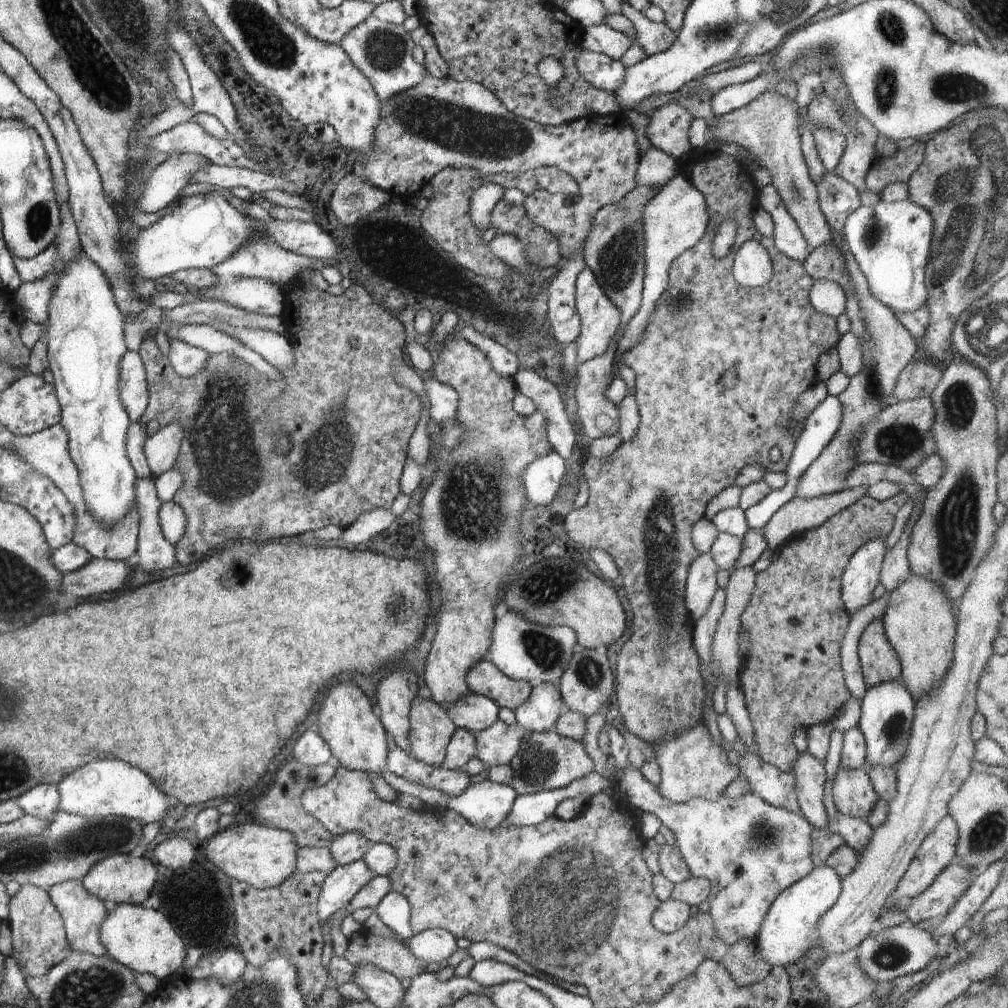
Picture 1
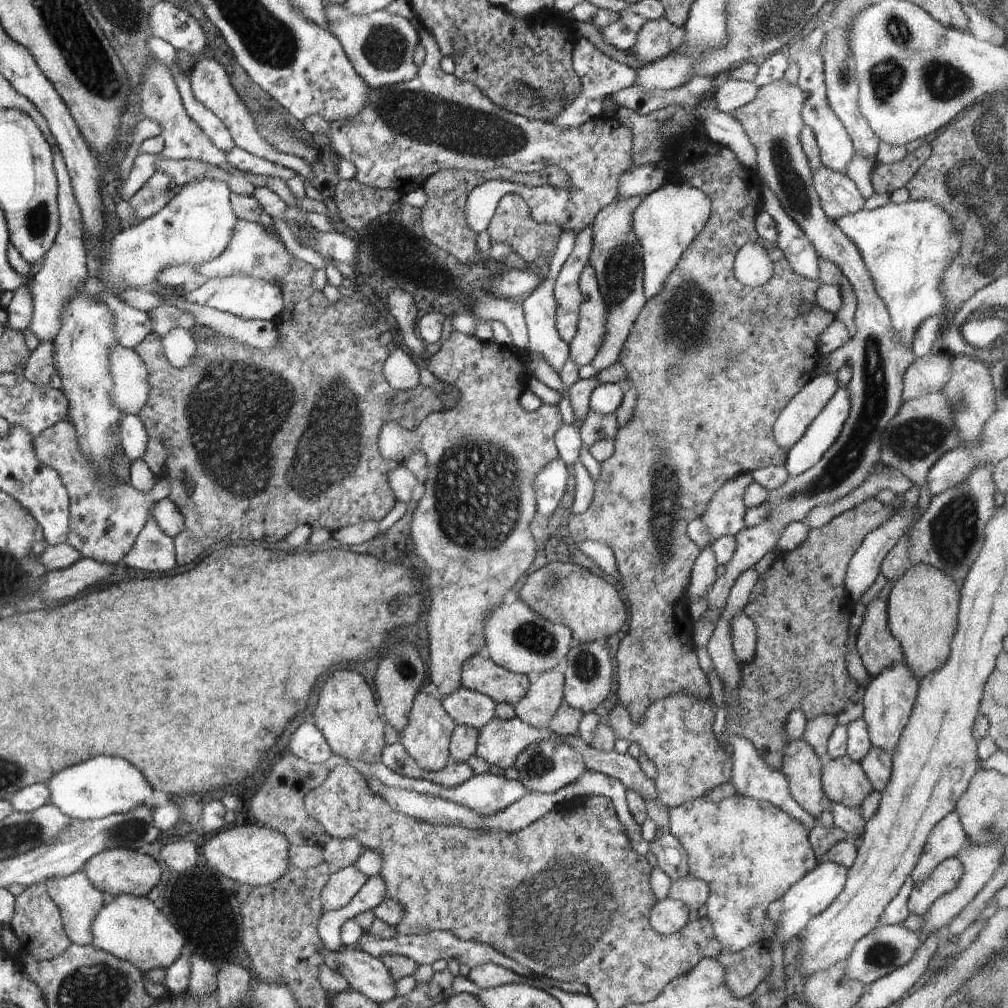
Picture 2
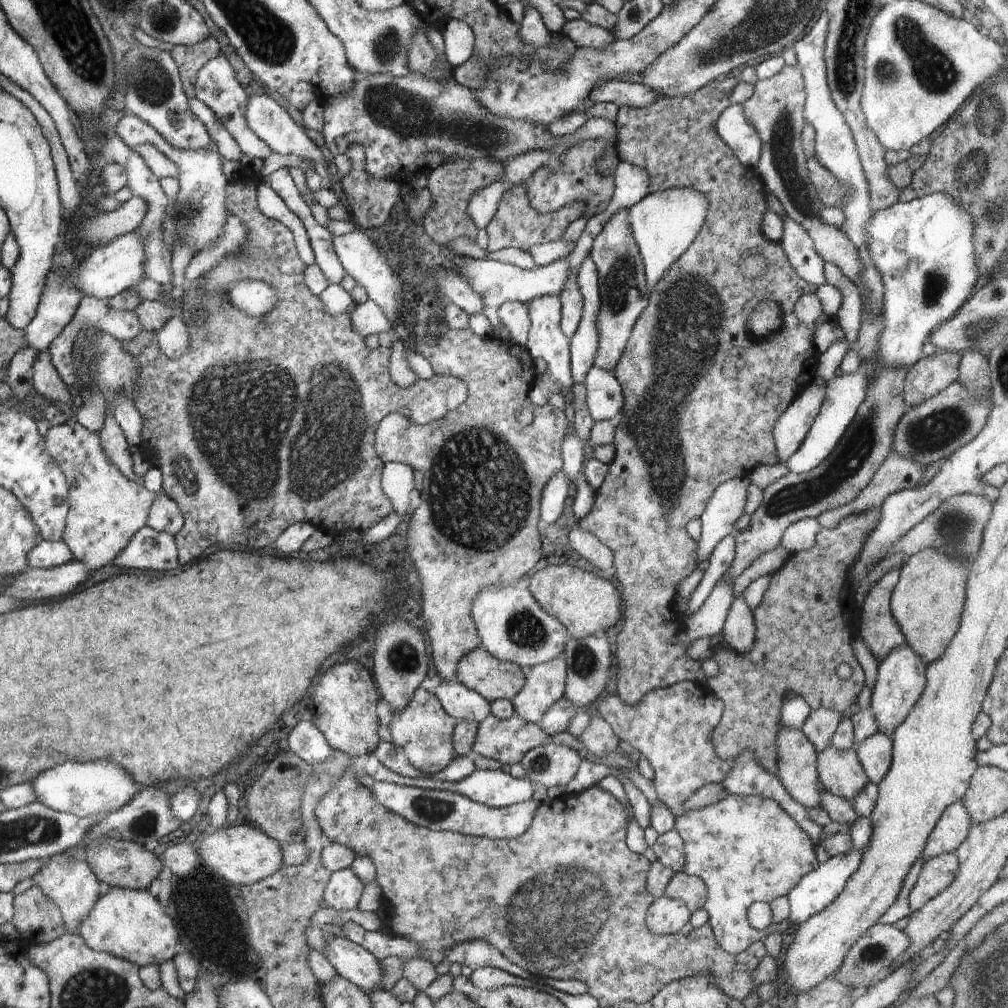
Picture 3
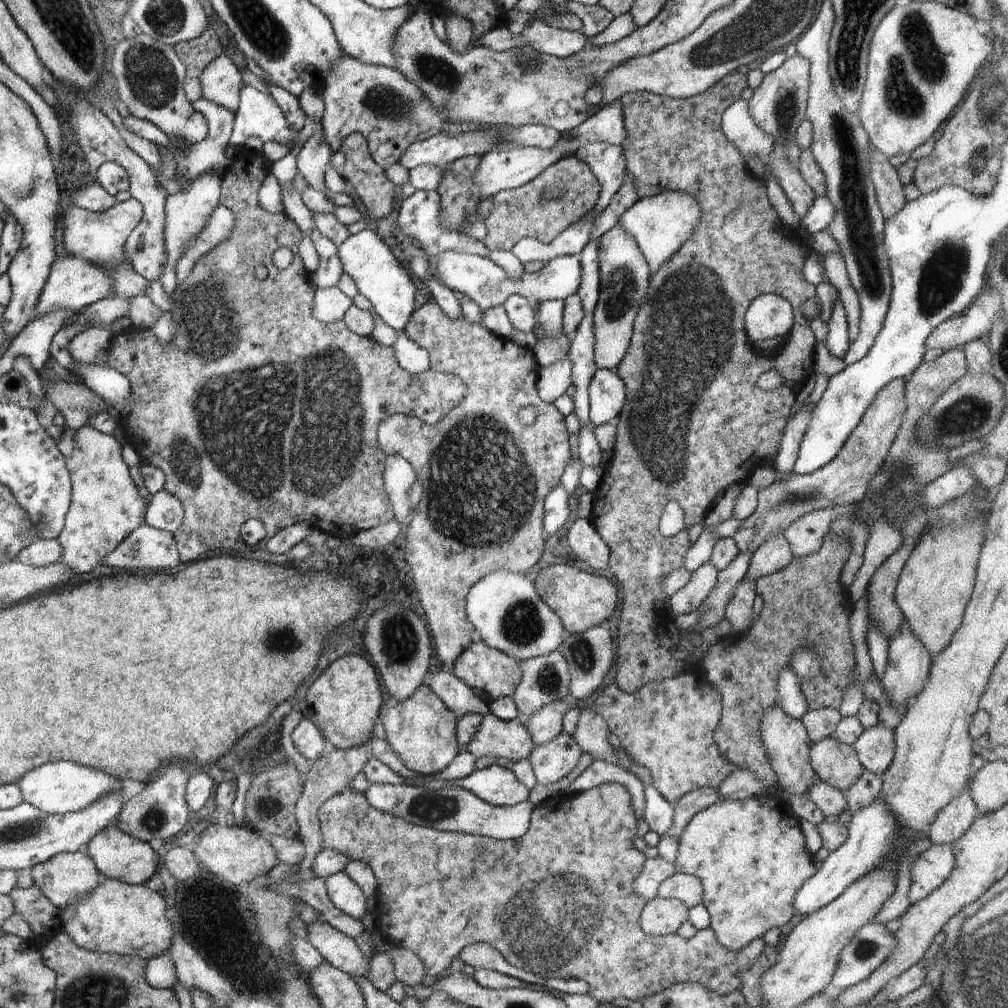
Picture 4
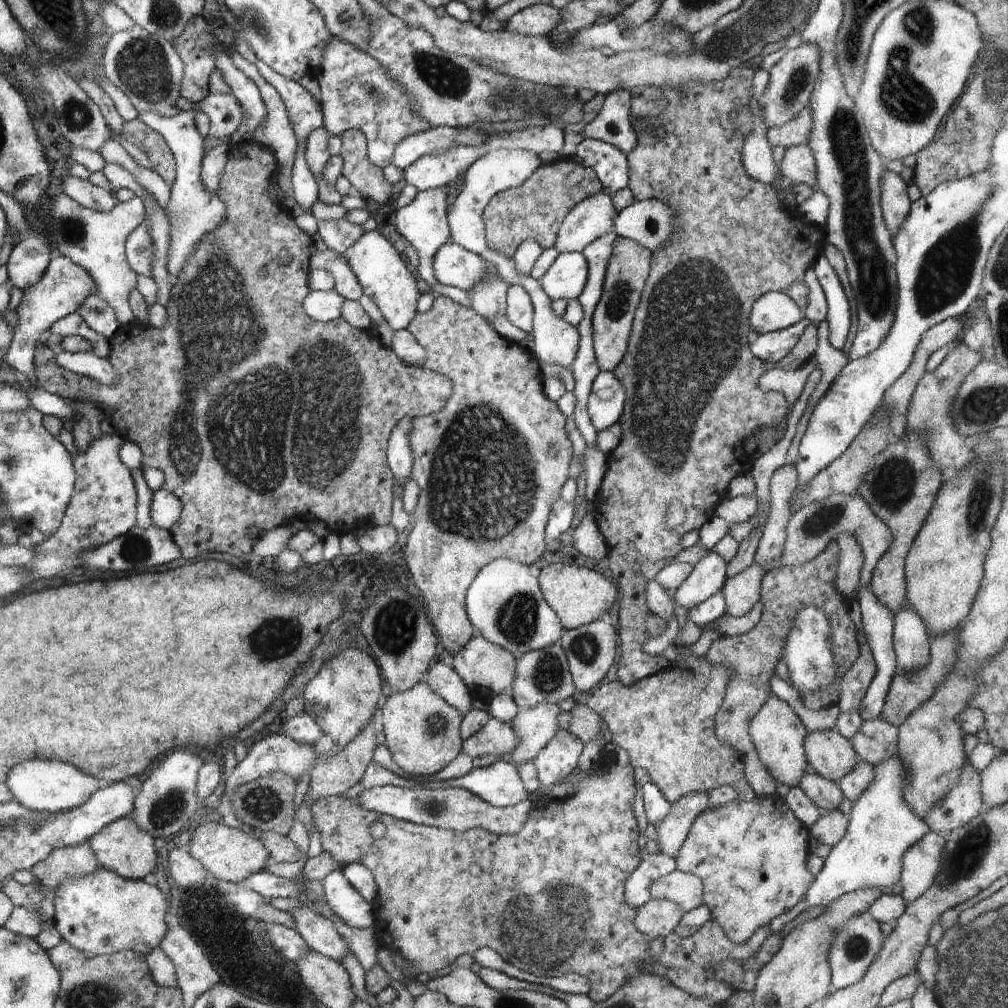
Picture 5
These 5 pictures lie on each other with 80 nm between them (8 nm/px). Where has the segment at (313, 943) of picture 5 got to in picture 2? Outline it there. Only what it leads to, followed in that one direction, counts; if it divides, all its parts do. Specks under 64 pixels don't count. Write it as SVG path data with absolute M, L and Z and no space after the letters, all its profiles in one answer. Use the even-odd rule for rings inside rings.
M342 946L337 952L341 975L352 989L367 996L378 1006L396 997L396 981L380 959L370 956L366 951L357 952L354 946Z

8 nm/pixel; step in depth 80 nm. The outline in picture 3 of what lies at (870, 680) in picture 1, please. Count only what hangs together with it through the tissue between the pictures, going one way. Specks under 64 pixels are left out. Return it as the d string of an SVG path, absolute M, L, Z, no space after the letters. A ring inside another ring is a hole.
M899 570L888 571L859 607L856 630L878 664L890 656L892 651L907 644L890 608L891 594L898 579Z

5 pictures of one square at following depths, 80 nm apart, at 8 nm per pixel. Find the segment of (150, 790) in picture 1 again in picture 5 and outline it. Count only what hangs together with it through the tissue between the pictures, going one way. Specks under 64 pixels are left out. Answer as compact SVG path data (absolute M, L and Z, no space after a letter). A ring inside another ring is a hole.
M32 760L26 764L15 766L7 774L5 782L14 798L31 812L61 813L84 804L98 788L98 779L82 772L69 762L46 762Z

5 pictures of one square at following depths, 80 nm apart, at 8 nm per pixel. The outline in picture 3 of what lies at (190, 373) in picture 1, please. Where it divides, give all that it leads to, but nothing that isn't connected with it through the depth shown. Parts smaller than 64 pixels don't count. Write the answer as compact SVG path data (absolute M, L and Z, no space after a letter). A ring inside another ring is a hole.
M180 316L169 322L154 334L164 355L173 361L178 360L189 349L189 334Z

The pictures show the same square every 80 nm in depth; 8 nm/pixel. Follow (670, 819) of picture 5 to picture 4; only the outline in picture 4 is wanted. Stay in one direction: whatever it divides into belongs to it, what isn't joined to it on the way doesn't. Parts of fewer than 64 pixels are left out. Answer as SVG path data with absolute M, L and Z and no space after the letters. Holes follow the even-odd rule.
M712 787L694 789L692 792L685 794L674 806L673 823L666 833L670 833L679 840L688 821L697 812L718 802L720 798L719 790Z

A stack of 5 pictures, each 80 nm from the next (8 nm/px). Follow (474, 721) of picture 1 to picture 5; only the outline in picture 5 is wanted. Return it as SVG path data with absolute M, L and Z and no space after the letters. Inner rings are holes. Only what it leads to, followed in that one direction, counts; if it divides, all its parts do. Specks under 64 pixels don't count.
M449 661L433 662L420 677L420 682L431 686L452 708L463 715L473 708L474 698L458 673L450 667Z

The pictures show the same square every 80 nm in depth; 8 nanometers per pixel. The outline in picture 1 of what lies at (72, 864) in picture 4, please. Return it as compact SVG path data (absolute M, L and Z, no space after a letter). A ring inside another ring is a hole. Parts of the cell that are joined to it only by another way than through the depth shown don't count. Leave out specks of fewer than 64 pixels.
M66 881L50 888L49 897L52 904L59 910L65 926L65 937L72 951L88 953L95 957L108 956L106 948L100 942L100 925L109 911L116 905L113 902L101 901L85 891L81 881Z

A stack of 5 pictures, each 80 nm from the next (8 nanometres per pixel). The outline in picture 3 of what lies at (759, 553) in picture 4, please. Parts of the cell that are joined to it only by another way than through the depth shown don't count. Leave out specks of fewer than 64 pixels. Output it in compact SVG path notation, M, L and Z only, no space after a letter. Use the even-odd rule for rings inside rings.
M780 545L756 559L736 580L733 580L733 597L737 599L760 576L776 572L788 558L789 552Z

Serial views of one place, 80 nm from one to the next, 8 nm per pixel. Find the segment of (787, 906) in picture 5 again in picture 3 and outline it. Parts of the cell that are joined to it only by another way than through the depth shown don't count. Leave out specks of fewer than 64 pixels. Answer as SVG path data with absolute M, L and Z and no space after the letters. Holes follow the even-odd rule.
M728 795L716 804L692 809L685 813L675 812L674 830L684 843L686 864L683 872L701 878L707 886L707 899L704 910L709 916L709 925L716 942L731 955L744 952L753 942L761 941L766 935L788 930L790 922L772 923L766 930L756 930L747 924L747 908L754 902L770 904L772 900L786 896L819 863L816 859L813 842L803 828L772 799L753 796Z

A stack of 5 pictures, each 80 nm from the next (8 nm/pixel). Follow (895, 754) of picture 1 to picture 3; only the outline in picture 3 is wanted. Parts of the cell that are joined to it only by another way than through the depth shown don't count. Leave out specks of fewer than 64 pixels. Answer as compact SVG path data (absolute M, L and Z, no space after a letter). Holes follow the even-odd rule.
M907 644L901 649L896 649L887 656L877 668L877 679L872 689L869 708L877 724L877 732L891 738L895 728L898 728L914 703L922 696L926 684L927 666L922 659Z

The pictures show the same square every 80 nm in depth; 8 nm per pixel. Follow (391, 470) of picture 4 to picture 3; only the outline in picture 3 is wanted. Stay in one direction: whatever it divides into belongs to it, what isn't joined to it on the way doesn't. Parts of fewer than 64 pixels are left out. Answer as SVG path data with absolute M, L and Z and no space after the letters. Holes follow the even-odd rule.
M384 463L381 485L392 501L393 510L401 517L406 516L408 508L411 508L410 492L416 486L413 468L406 463Z

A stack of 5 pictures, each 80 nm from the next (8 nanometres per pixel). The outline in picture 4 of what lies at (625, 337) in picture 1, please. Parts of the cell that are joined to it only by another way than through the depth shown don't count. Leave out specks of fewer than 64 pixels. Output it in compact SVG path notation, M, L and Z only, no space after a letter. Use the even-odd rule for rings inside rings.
M664 191L656 196L638 199L619 218L619 224L634 237L648 266L651 278L655 272L693 236L701 219L701 208L695 196L686 191Z

